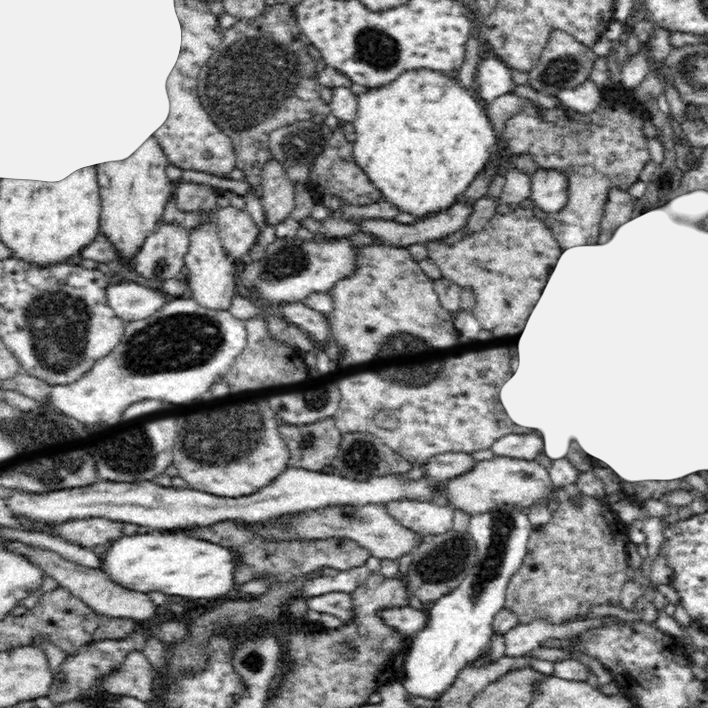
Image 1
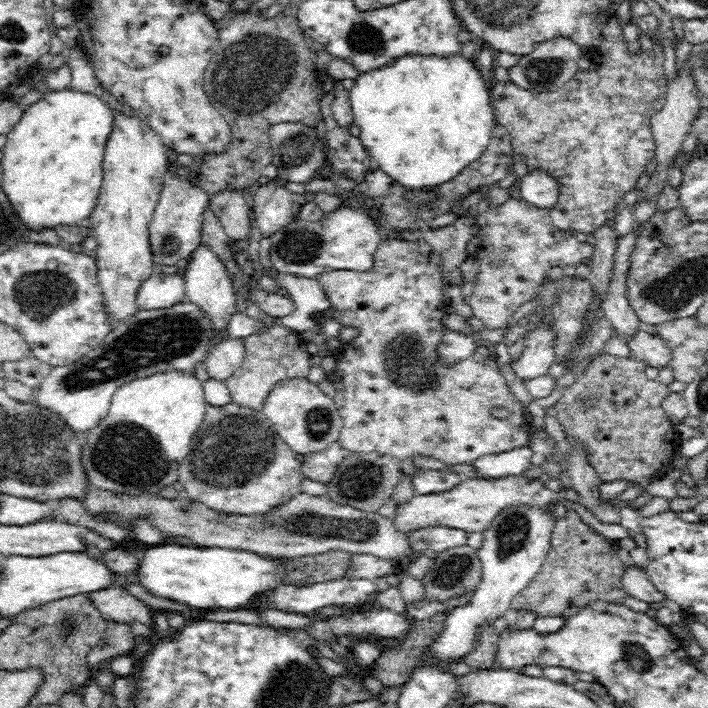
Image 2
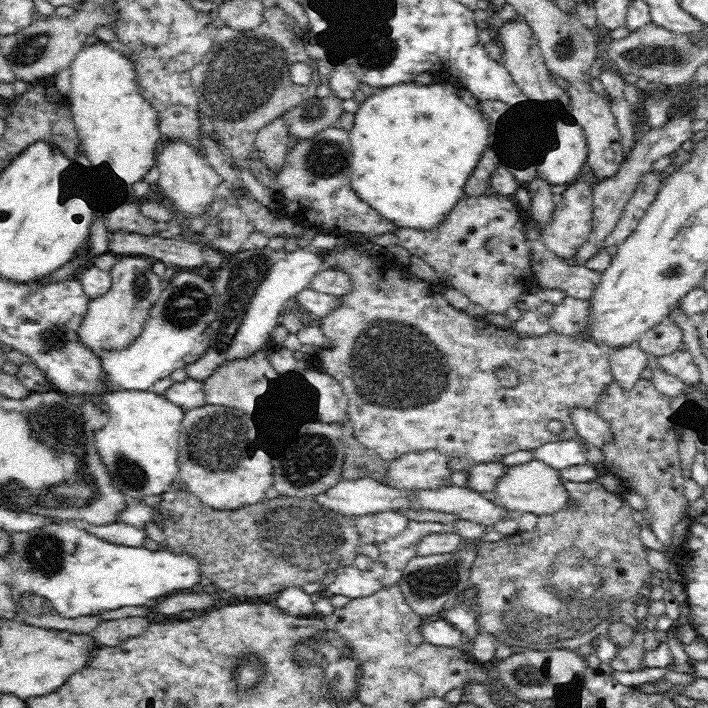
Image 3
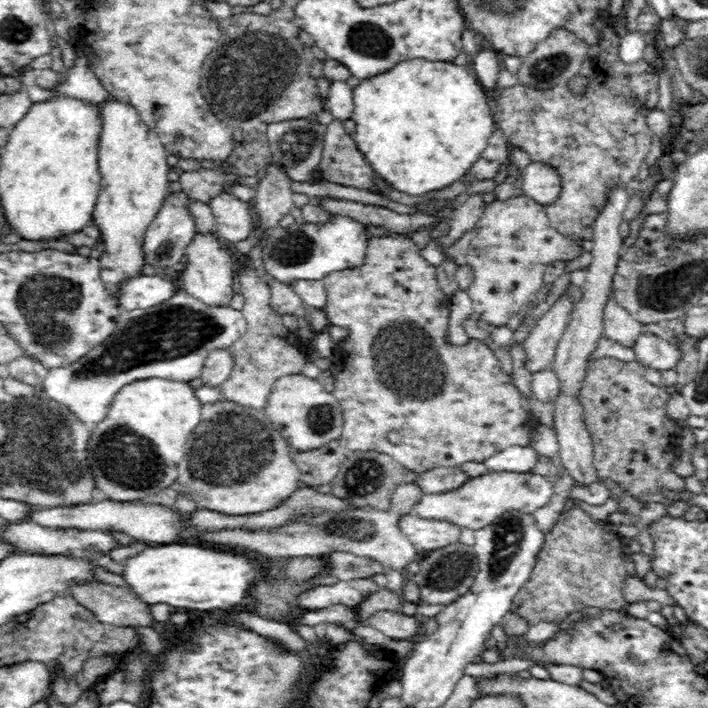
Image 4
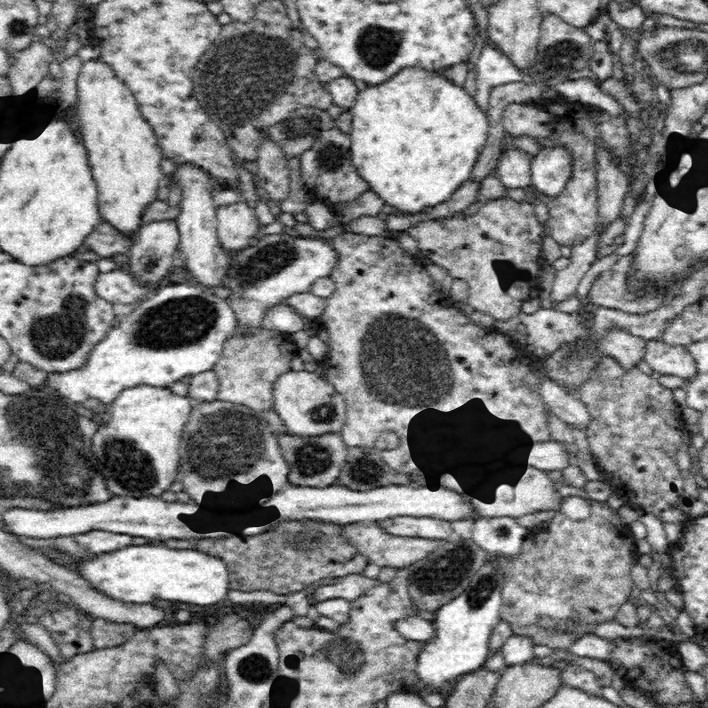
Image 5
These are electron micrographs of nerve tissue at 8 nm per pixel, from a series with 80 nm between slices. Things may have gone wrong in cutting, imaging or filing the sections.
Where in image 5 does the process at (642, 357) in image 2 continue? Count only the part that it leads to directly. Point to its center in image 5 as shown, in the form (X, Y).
(675, 361)

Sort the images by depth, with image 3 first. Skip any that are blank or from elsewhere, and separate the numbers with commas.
3, 5, 1, 4, 2

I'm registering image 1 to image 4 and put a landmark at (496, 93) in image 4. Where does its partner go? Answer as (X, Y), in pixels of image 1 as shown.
(499, 102)

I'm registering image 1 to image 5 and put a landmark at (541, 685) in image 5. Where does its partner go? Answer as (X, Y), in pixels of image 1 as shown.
(539, 680)

